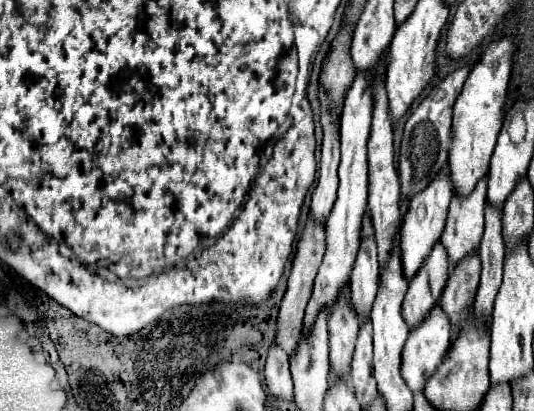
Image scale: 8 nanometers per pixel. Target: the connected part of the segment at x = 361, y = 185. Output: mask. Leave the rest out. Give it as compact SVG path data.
M357 73L347 97L345 107L341 113L341 165L339 165L339 193L337 201L327 217L325 223L325 255L323 263L317 271L313 295L309 299L307 311L305 311L305 323L313 323L313 315L321 305L327 305L331 311L333 301L337 299L337 293L349 283L349 273L353 269L353 261L357 257L359 249L359 237L361 237L361 213L367 209L367 137L369 137L369 125L371 125L371 109L373 103L369 101L369 85L365 85L365 77Z

